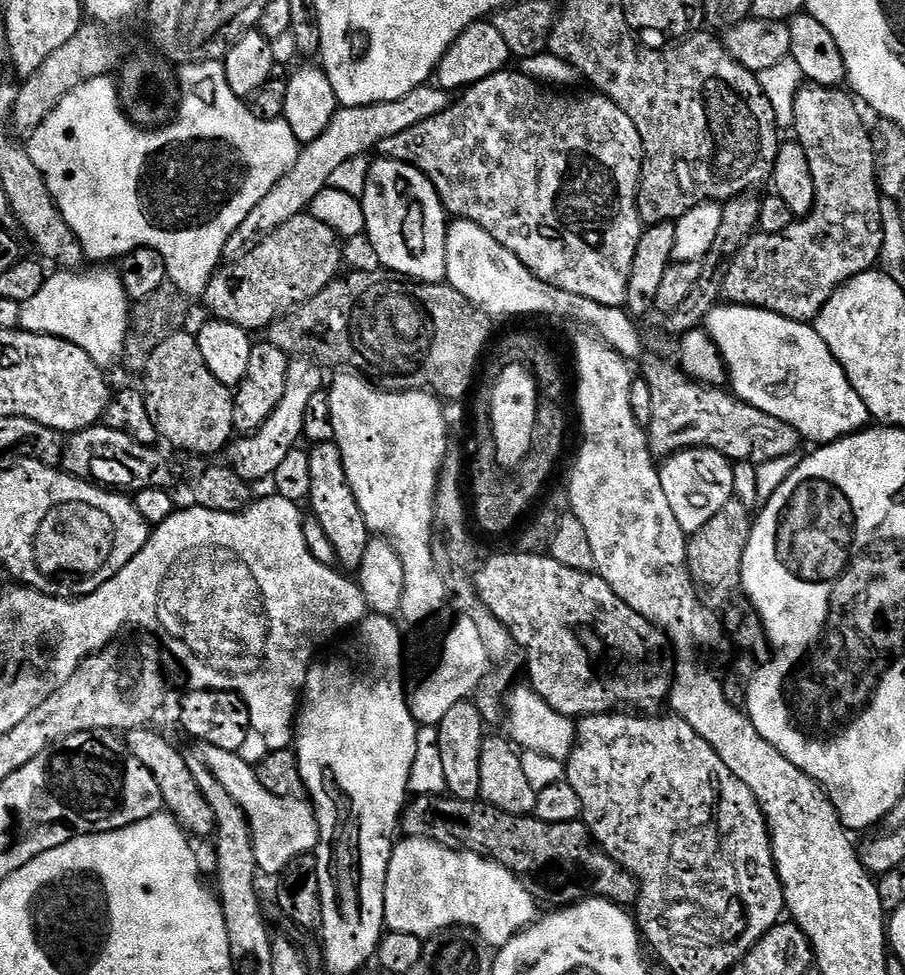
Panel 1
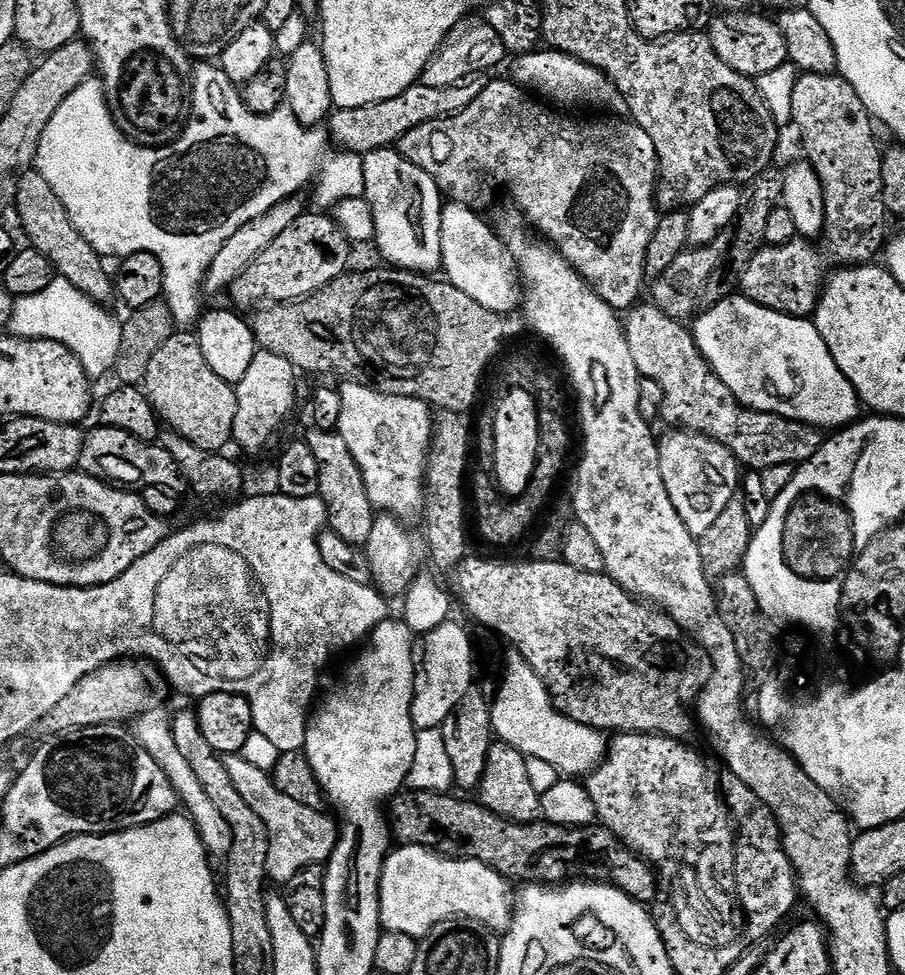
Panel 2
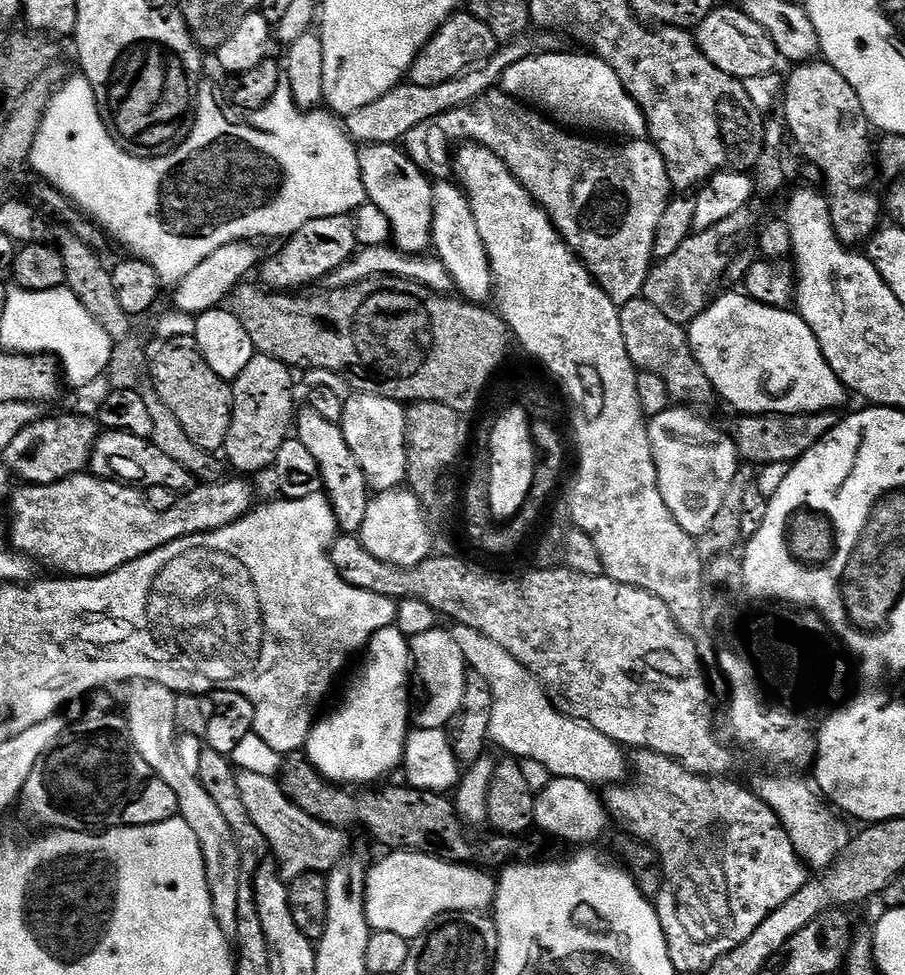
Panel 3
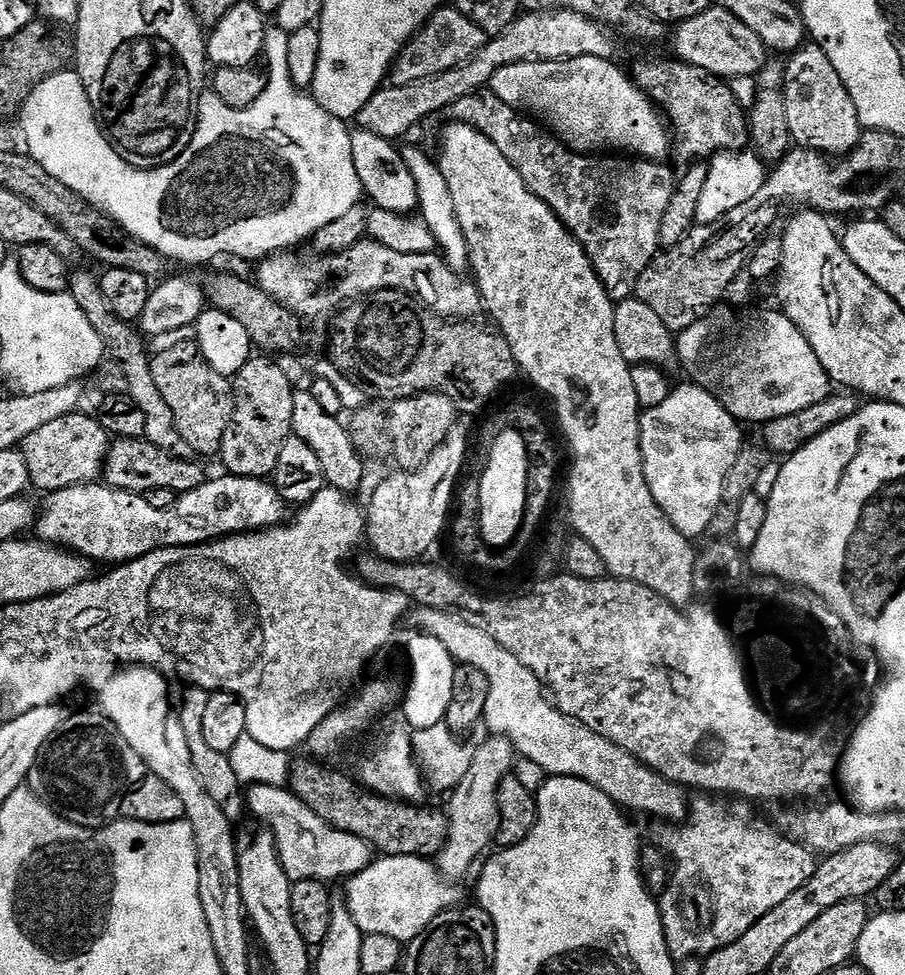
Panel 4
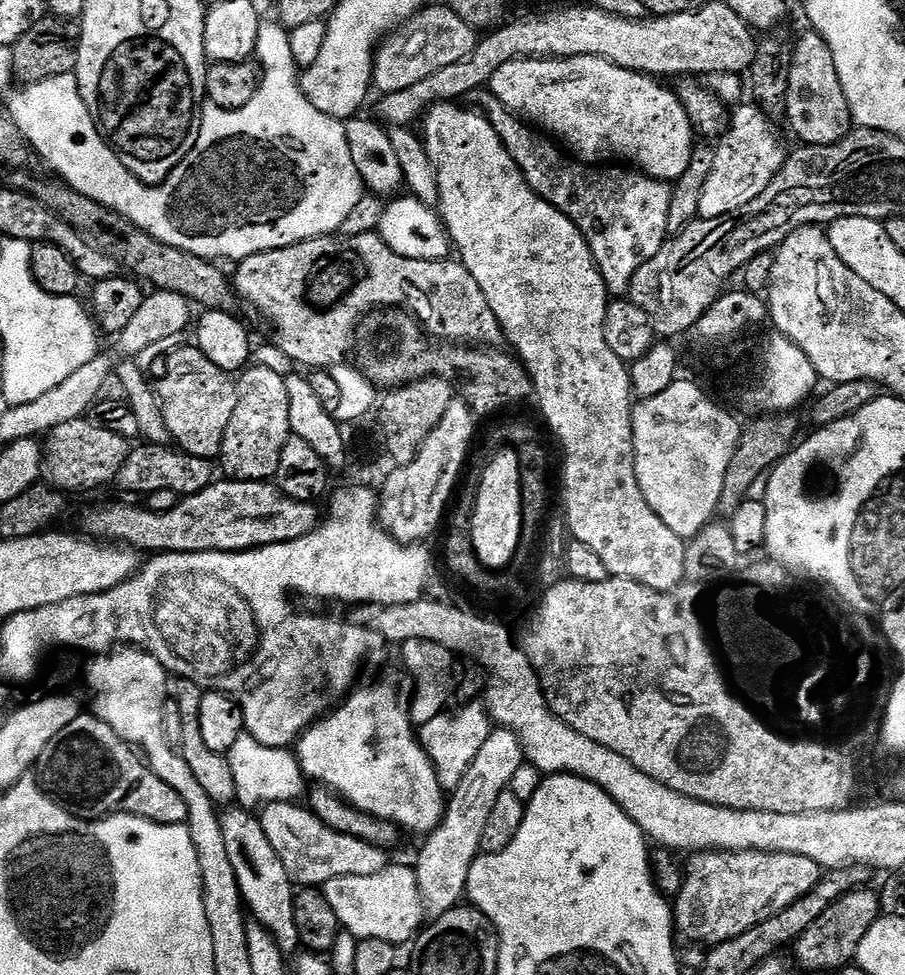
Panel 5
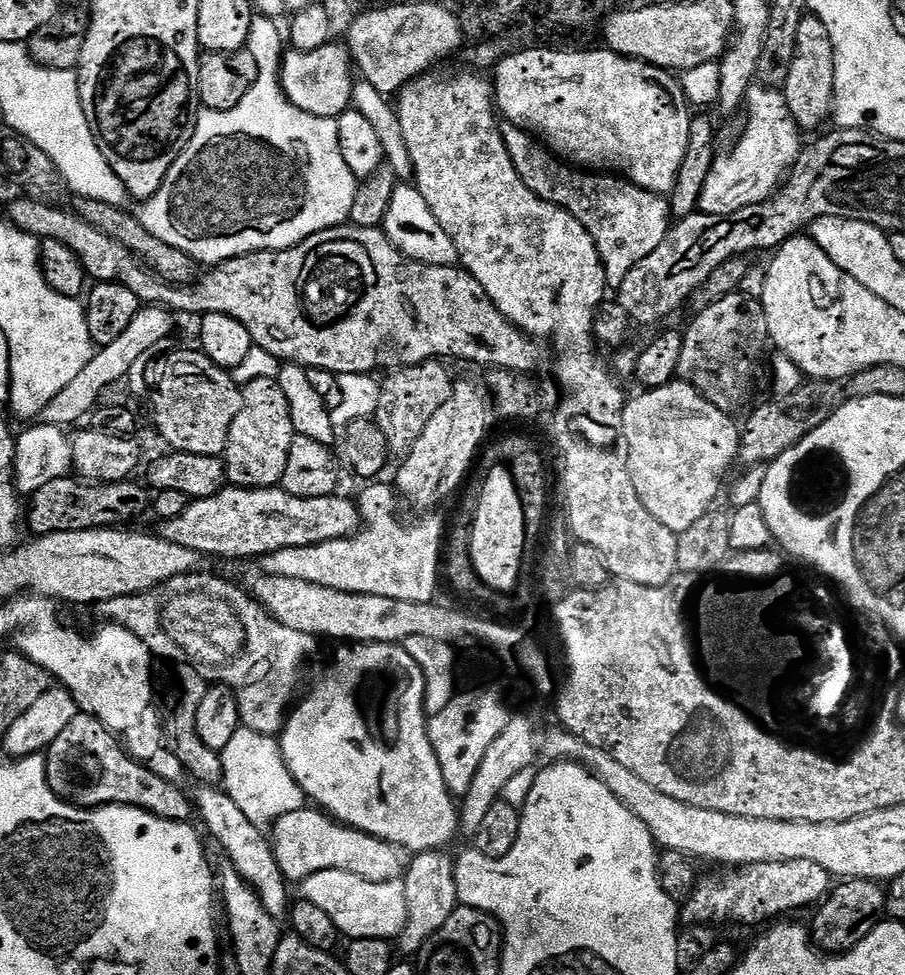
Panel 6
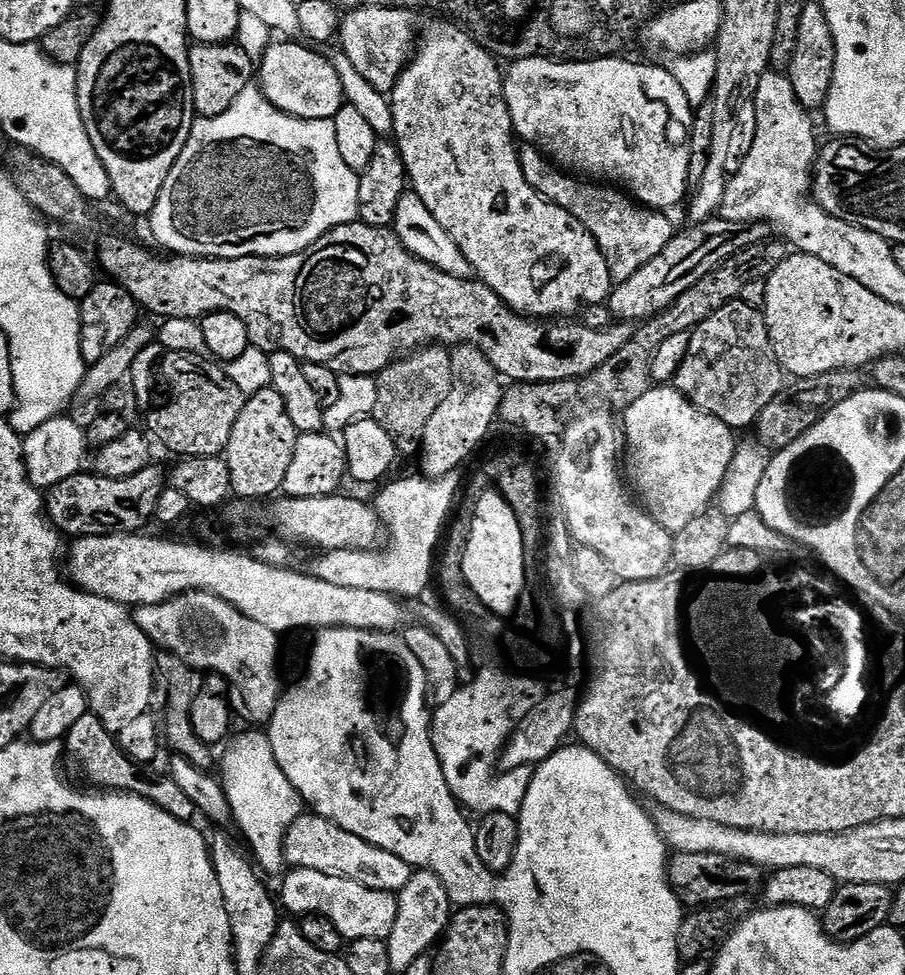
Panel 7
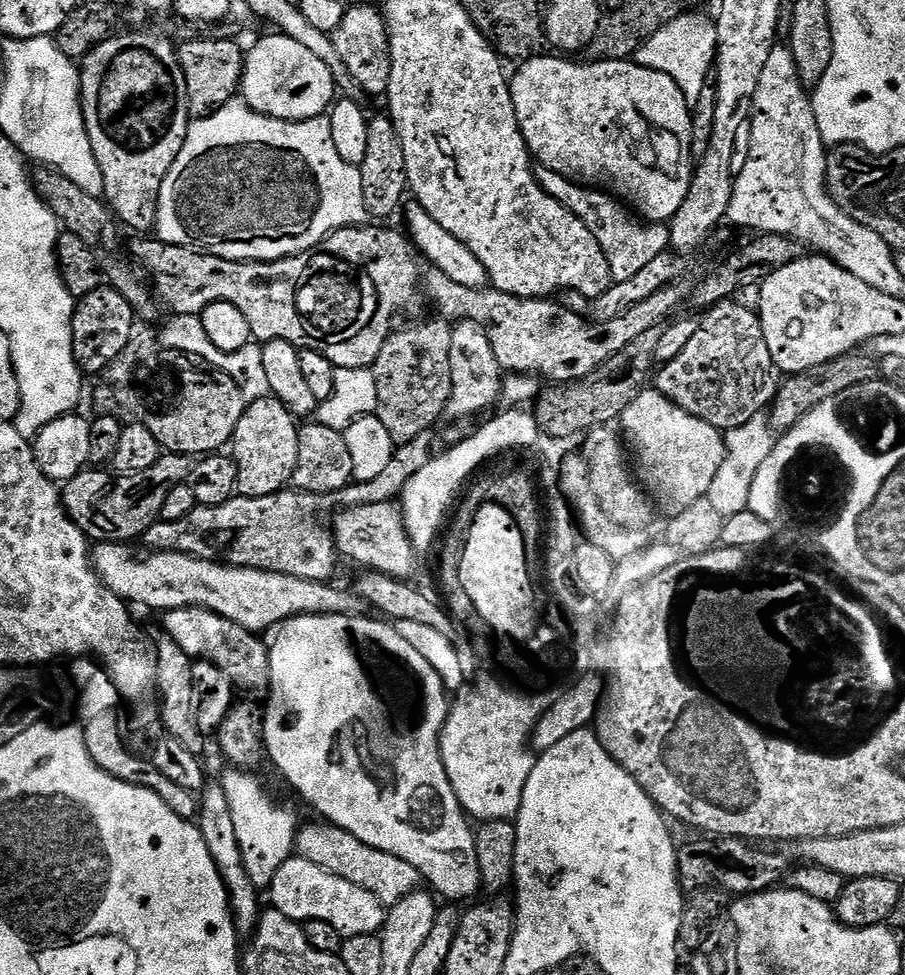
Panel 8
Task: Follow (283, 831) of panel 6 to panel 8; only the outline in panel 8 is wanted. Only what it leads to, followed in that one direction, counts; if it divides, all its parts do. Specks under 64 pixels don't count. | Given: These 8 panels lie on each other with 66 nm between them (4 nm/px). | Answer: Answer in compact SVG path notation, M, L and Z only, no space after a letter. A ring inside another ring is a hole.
M316 823L320 824L308 824L305 828L303 825L296 833L295 851L302 859L314 862L325 868L327 872L332 872L335 876L341 876L362 886L367 892L378 897L380 903L385 906L397 904L399 900L421 887L420 871L410 866L410 862L394 854L386 854L386 850L366 846L366 842L354 838L354 834L337 828L334 824Z

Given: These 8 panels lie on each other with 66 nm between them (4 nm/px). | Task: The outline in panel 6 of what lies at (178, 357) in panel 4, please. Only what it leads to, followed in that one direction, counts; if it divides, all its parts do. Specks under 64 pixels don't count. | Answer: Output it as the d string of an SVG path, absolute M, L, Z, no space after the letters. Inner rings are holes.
M176 350L167 357L168 365L159 373L160 383L151 397L152 420L171 451L223 457L244 393L241 385L232 381L229 369L219 368L203 351L195 351Z

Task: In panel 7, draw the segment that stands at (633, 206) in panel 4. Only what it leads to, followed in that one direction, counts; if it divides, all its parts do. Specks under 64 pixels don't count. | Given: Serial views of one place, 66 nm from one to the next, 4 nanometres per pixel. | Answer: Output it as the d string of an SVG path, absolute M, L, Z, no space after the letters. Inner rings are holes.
M524 146L519 153L522 174L532 189L551 204L562 206L562 210L578 218L578 222L582 222L582 226L586 226L586 230L595 238L596 245L606 258L613 285L626 282L626 278L638 274L638 270L642 270L650 258L658 258L658 254L662 254L662 250L671 242L674 227L664 217L667 215L663 211L647 207L615 187L600 182L585 182L563 168L553 166L539 148Z

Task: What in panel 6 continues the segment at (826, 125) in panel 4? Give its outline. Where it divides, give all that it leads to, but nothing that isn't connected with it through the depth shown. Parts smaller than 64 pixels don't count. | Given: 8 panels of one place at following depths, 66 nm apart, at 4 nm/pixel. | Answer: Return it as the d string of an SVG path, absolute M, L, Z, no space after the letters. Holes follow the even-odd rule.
M805 14L798 27L797 49L791 63L790 74L783 86L784 105L805 133L831 121L836 106L834 94L834 42L830 42L830 30L817 16Z

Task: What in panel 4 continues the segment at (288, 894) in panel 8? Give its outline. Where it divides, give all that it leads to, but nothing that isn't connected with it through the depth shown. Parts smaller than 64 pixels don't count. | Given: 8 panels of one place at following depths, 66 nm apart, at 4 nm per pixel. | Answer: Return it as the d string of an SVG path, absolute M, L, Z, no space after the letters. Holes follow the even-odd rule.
M384 854L379 858L373 859L372 865L366 870L362 870L357 876L351 877L347 881L348 900L346 907L352 920L355 922L360 931L365 934L387 934L389 938L401 942L412 940L430 922L435 916L442 915L450 908L455 908L461 903L460 892L455 883L438 875L437 869L431 859L425 858L420 854Z

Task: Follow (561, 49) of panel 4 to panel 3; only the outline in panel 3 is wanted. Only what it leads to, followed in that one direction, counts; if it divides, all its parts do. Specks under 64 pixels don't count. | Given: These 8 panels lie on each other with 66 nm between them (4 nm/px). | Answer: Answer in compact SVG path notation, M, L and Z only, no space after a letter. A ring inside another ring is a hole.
M540 30L533 34L525 34L503 46L497 47L495 54L483 61L482 66L469 70L464 75L450 82L442 82L438 86L414 86L411 82L401 82L382 98L374 98L370 106L362 106L362 110L354 110L346 118L346 131L350 139L357 145L395 144L399 145L405 136L414 130L414 126L422 126L427 120L437 120L442 114L453 112L472 100L476 100L484 92L491 92L499 85L502 74L514 66L514 62L522 62L522 58L535 56L541 52L559 52L562 44L551 31Z

